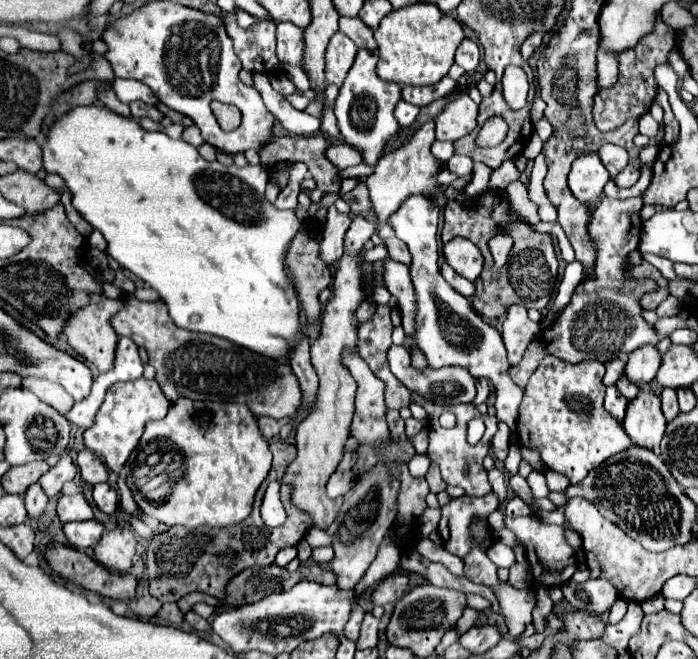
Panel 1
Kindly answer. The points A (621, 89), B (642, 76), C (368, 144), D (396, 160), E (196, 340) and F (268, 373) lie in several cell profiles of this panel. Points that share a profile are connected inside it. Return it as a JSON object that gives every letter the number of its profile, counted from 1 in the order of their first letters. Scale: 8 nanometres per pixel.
{"A":1,"B":1,"C":2,"D":3,"E":4,"F":4}

